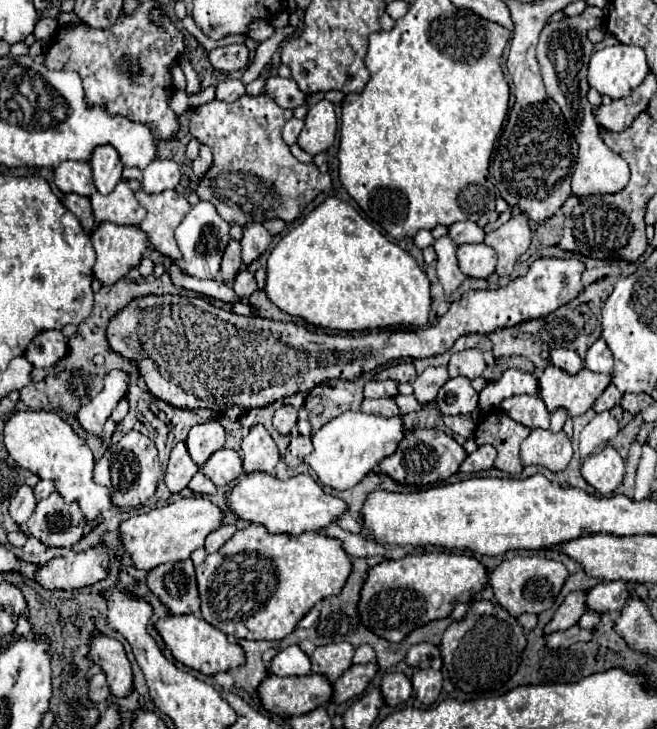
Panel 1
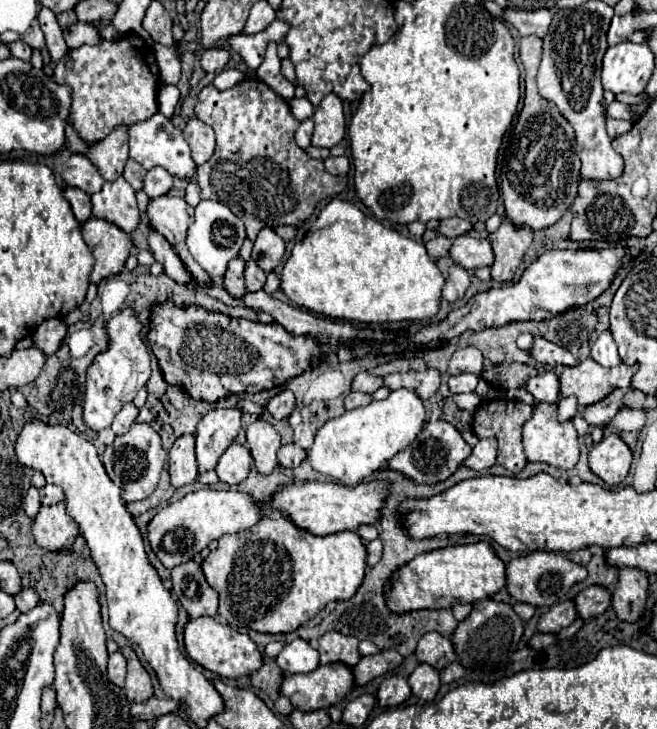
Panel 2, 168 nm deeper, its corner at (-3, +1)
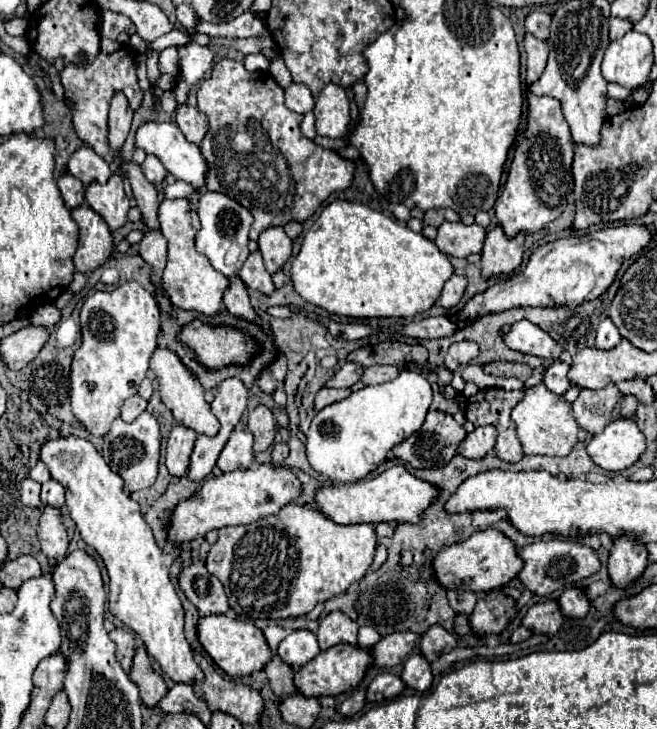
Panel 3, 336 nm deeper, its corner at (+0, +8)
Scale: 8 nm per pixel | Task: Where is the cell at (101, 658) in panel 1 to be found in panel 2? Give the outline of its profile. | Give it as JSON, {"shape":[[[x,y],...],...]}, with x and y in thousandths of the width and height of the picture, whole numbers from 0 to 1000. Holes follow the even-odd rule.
{"shape":[[[192,885],[189,898],[195,904],[195,926],[192,926],[192,940],[189,940],[189,951],[198,962],[207,964],[219,964],[222,959],[228,959],[234,953],[234,942],[231,942],[231,931],[225,926],[225,920],[216,915],[210,898],[204,896],[204,890],[198,885]]]}

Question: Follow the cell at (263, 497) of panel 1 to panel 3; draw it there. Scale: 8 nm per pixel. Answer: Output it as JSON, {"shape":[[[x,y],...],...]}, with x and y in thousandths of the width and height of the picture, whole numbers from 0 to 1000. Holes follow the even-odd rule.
{"shape":[[[604,636],[571,656],[553,656],[537,664],[489,667],[479,675],[479,697],[510,719],[577,719],[577,716],[635,716],[638,705],[665,683],[665,669],[626,653]]]}

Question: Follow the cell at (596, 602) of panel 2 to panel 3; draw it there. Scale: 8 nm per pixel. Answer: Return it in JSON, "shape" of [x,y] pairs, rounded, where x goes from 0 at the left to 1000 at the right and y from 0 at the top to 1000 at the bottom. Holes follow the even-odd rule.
{"shape":[[[866,807],[851,820],[854,840],[866,848],[890,848],[896,840],[896,820],[893,812],[884,807]]]}

